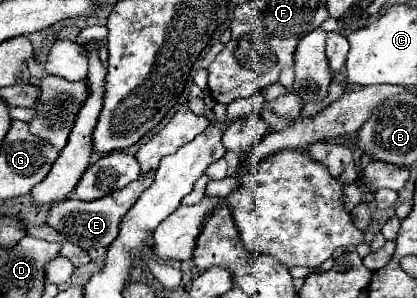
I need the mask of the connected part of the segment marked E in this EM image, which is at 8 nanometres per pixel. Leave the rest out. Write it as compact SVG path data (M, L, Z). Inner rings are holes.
M154 170L144 172L144 176L140 176L140 180L124 186L122 190L116 190L100 200L90 200L90 202L82 202L82 200L62 200L60 204L56 204L50 210L48 216L48 226L56 228L66 240L82 246L84 250L90 248L102 248L102 246L110 246L114 242L114 238L118 236L118 226L120 220L124 218L124 214L128 212L128 208L132 208L132 204L138 200L138 196L152 184L154 180Z

